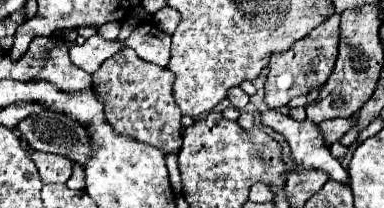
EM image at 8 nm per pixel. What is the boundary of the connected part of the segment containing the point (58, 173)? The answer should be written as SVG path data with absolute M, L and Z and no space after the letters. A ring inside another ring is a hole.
M22 141L22 147L30 153L30 157L36 163L44 183L66 183L70 179L72 167L74 167L72 159L58 157L58 155L48 155L48 153L32 153L26 145L26 141Z

